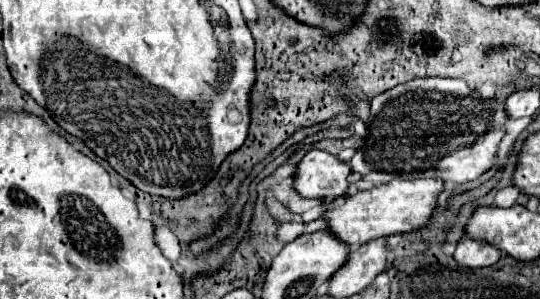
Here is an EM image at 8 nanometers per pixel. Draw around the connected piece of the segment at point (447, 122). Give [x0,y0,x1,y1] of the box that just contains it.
[351,78,509,182]

